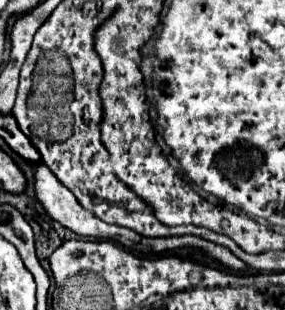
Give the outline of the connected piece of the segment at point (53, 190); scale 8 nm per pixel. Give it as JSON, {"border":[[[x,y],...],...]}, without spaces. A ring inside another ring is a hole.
{"border":[[[38,161],[34,165],[34,193],[36,193],[36,199],[38,203],[44,207],[44,211],[48,213],[50,219],[54,219],[56,223],[64,225],[66,229],[74,231],[76,235],[84,235],[84,237],[96,237],[96,239],[108,239],[108,241],[114,241],[114,243],[120,243],[128,249],[140,249],[140,251],[146,251],[146,249],[152,249],[156,253],[162,253],[162,251],[168,251],[168,249],[178,249],[178,247],[198,247],[202,249],[204,253],[208,253],[210,257],[218,259],[220,263],[224,263],[226,267],[230,269],[236,269],[236,271],[242,271],[246,269],[246,263],[240,261],[238,257],[234,257],[226,247],[220,247],[220,245],[214,245],[214,243],[208,243],[204,239],[198,239],[198,237],[172,237],[172,239],[146,239],[146,237],[140,237],[138,233],[132,233],[130,229],[124,229],[124,227],[118,227],[118,225],[108,225],[104,221],[100,221],[98,217],[92,217],[92,213],[88,213],[78,201],[76,197],[64,187],[60,185],[60,181],[56,181],[56,177],[52,177],[50,169]]]}

